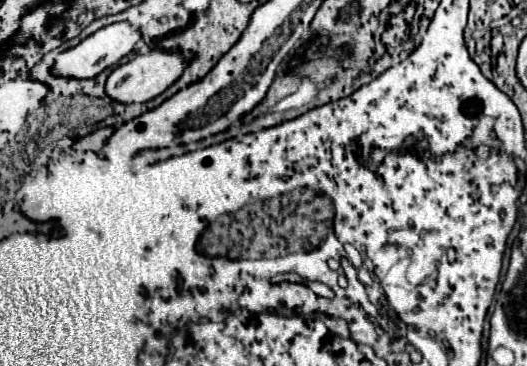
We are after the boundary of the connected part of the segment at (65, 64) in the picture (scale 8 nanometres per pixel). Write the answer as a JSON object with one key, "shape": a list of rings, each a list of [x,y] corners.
{"shape":[[[129,21],[111,23],[107,27],[101,27],[97,33],[89,35],[87,39],[83,39],[77,47],[59,53],[55,57],[53,73],[55,75],[63,75],[63,77],[75,77],[75,79],[97,77],[103,69],[115,65],[121,57],[125,57],[127,53],[131,53],[135,49],[135,45],[139,43],[139,39],[141,39],[141,31],[133,23],[129,23]]]}

